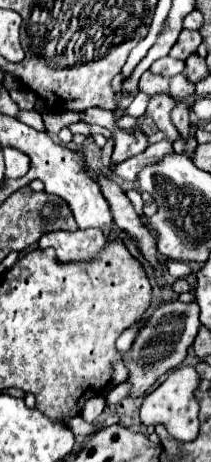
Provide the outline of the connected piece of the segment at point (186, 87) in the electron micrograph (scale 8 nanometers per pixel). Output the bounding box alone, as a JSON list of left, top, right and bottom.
[168,74,194,100]

